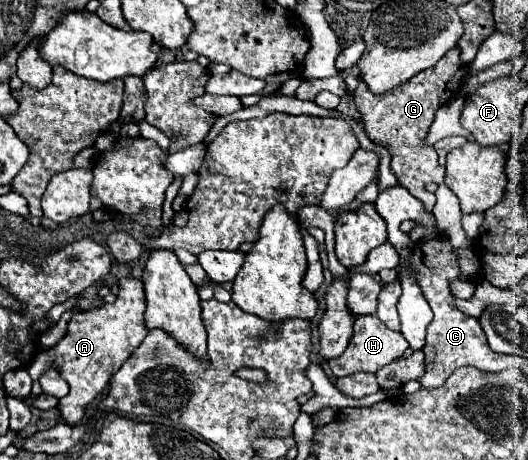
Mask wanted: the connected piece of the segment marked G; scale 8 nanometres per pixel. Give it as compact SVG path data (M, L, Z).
M454 46L444 54L444 58L436 66L416 74L406 84L396 86L386 94L380 96L372 94L364 82L360 82L354 92L354 102L358 112L362 114L364 130L368 138L374 142L388 144L394 150L396 156L392 158L392 170L400 178L400 184L408 188L408 192L414 194L416 198L426 196L424 190L426 184L444 182L444 166L438 164L436 150L432 146L426 146L424 140L430 124L434 122L434 112L462 90L466 76L468 76L468 68L460 60L458 46Z

